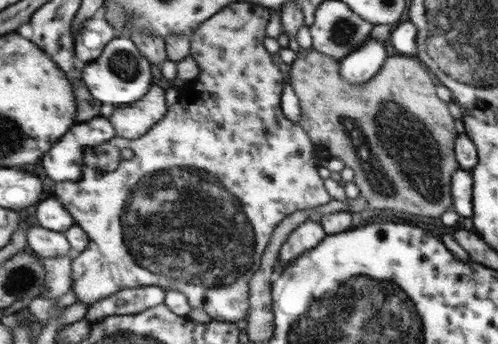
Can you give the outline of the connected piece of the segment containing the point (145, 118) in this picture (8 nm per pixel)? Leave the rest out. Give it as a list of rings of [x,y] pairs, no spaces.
[[[153,84],[146,96],[131,105],[115,108],[109,119],[119,137],[132,140],[148,134],[168,111],[164,88]]]

